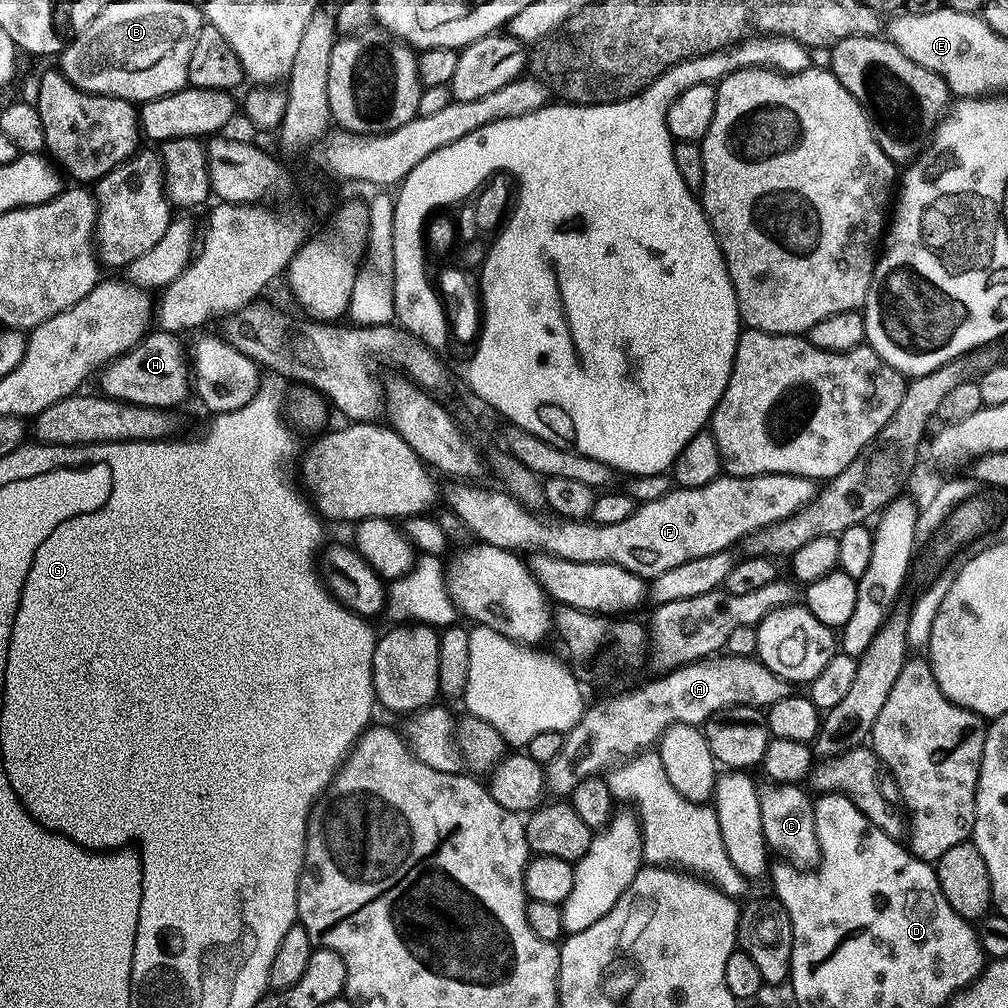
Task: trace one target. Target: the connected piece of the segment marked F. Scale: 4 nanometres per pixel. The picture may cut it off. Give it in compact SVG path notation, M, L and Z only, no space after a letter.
M721 474L716 477L716 479L711 480L709 484L706 486L698 486L697 488L682 488L679 486L673 487L673 492L668 492L665 494L665 496L660 496L657 498L657 500L648 500L645 502L645 504L637 503L635 507L633 507L632 512L629 516L626 518L622 518L622 522L614 522L613 524L594 524L589 522L588 520L561 520L559 516L555 514L543 514L544 516L539 516L540 512L533 510L529 508L528 506L524 504L520 504L518 500L515 499L511 495L511 493L505 491L505 490L497 490L498 492L495 492L492 488L480 488L484 486L477 486L475 483L468 482L463 485L464 492L452 492L448 496L448 501L446 501L447 507L452 510L453 514L457 515L458 518L462 520L462 522L465 523L465 525L469 528L471 535L475 537L479 543L482 544L489 544L490 546L498 546L499 548L506 548L509 552L515 552L517 554L531 554L534 552L548 552L552 556L558 556L562 559L569 560L570 562L576 562L576 563L610 563L610 564L617 564L618 567L624 567L627 571L633 572L634 575L643 578L645 581L651 582L653 579L655 579L656 576L665 574L668 570L673 570L676 566L680 566L683 563L690 562L691 559L696 558L702 558L704 555L713 555L715 552L723 552L725 550L731 549L733 546L731 544L739 545L741 541L743 541L745 536L749 536L754 530L758 530L759 528L765 528L766 526L770 526L770 522L782 522L782 518L790 518L790 514L794 514L798 510L802 510L808 503L811 502L811 500L816 497L816 493L818 491L818 484L817 481L811 480L808 476L791 476L790 474L762 474L761 476L730 476L727 474Z

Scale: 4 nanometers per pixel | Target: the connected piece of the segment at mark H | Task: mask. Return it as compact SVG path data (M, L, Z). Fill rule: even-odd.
M149 331L133 348L120 353L99 369L100 388L112 400L125 400L151 408L175 409L190 396L190 360L186 348L170 332Z

